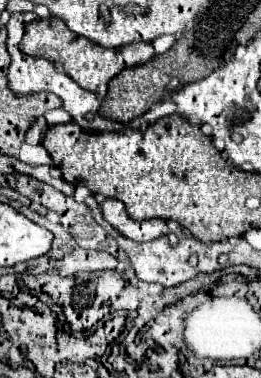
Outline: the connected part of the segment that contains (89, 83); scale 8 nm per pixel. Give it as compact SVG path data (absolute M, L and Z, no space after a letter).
M48 18L48 20L34 20L26 26L24 38L20 42L20 50L28 56L40 56L50 62L60 62L66 70L66 74L78 82L84 90L94 92L98 98L106 96L108 82L124 68L138 66L148 62L154 56L154 48L148 42L132 42L120 48L104 48L92 40L86 40L72 30L68 30L66 22L60 18Z

